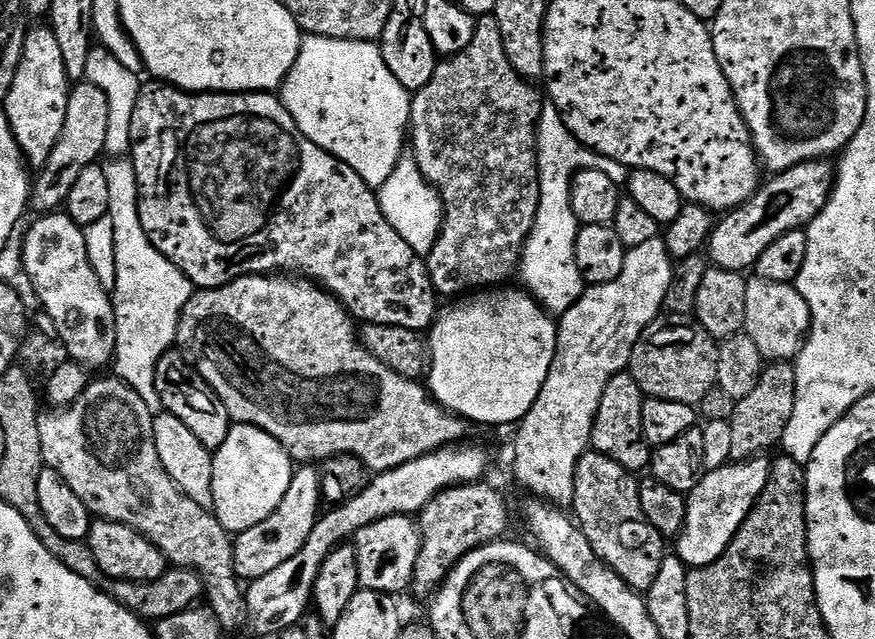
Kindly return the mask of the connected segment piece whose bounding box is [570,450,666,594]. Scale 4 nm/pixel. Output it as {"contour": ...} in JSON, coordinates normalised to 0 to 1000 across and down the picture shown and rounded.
{"contour":[[[673,704],[661,723],[656,779],[651,795],[653,800],[658,800],[657,818],[667,833],[667,840],[674,848],[679,867],[683,867],[687,879],[706,905],[714,908],[727,926],[736,930],[743,917],[747,917],[747,905],[752,905],[752,892],[761,869],[761,845],[752,836],[752,829],[747,829],[747,823],[743,823],[743,817],[738,817],[738,804],[734,804],[734,786],[729,786],[730,765],[731,751],[723,740],[706,729],[706,723]]]}

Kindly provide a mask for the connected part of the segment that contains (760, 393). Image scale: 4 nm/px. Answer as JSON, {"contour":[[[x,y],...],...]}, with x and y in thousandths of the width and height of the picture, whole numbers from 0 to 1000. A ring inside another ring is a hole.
{"contour":[[[882,567],[869,585],[866,604],[853,617],[853,623],[841,628],[834,667],[838,701],[834,704],[837,720],[849,723],[865,718],[872,701],[882,701],[893,693],[898,673],[898,660],[903,660],[903,648],[907,648],[907,623],[910,621],[910,577],[901,567]]]}

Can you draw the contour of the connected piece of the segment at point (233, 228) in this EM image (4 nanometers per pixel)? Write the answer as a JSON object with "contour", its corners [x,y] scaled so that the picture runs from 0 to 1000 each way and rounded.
{"contour":[[[173,128],[163,133],[158,160],[153,166],[153,185],[149,185],[149,216],[151,218],[151,230],[149,233],[149,255],[153,272],[155,274],[155,296],[160,305],[158,316],[158,335],[162,341],[162,360],[167,360],[167,372],[171,372],[171,379],[184,394],[194,410],[199,410],[199,416],[203,416],[210,424],[210,433],[219,443],[225,452],[253,451],[263,441],[267,441],[278,432],[304,432],[307,429],[342,429],[344,433],[351,435],[360,441],[373,457],[378,457],[385,469],[392,476],[393,484],[398,487],[398,493],[411,504],[423,507],[440,507],[441,510],[459,510],[470,520],[488,521],[494,509],[501,499],[501,487],[498,488],[498,469],[501,471],[501,459],[498,449],[494,444],[494,437],[489,427],[489,415],[486,402],[479,401],[473,390],[459,372],[459,366],[455,366],[455,360],[450,360],[450,354],[446,354],[446,347],[441,341],[441,335],[434,321],[435,308],[419,288],[418,283],[403,266],[399,257],[391,254],[385,244],[378,244],[371,232],[366,232],[354,216],[350,216],[345,210],[345,203],[336,191],[336,185],[331,178],[331,172],[326,166],[323,155],[319,149],[309,144],[211,144],[209,138],[199,138],[194,131],[186,128]]]}

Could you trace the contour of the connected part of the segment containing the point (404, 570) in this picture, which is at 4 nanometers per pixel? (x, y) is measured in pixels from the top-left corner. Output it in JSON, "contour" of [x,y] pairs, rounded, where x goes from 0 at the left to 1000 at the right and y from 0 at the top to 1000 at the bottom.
{"contour":[[[447,808],[413,826],[405,840],[411,920],[423,926],[467,925],[480,865],[480,828],[469,808]]]}

